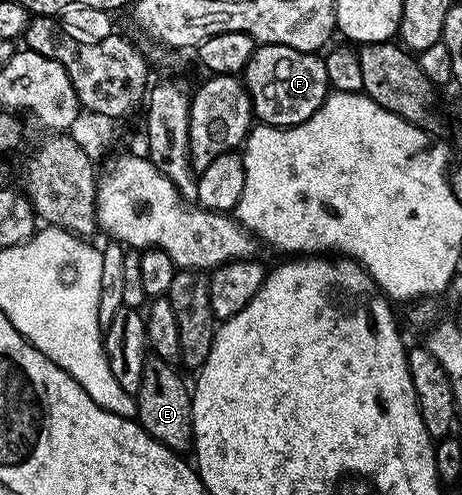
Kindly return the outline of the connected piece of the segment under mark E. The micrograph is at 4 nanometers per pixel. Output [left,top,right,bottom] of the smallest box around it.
[134,353,193,452]

